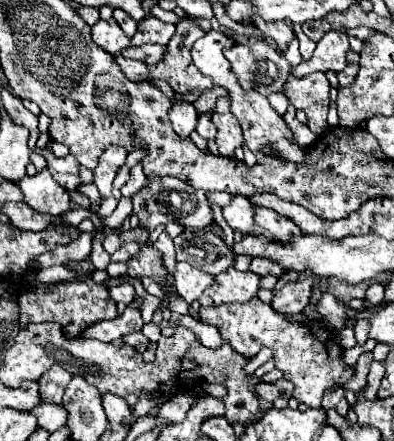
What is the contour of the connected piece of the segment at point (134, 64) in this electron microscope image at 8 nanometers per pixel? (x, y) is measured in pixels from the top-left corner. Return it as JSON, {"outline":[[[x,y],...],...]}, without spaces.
{"outline":[[[189,17],[187,19],[181,19],[181,23],[177,23],[177,33],[173,35],[173,39],[169,41],[167,49],[167,57],[157,63],[157,65],[147,65],[147,63],[141,63],[141,61],[133,61],[133,59],[125,59],[123,55],[121,57],[115,57],[117,65],[121,67],[123,75],[129,79],[129,81],[145,81],[145,79],[161,79],[161,81],[167,81],[171,85],[172,89],[181,94],[192,93],[196,89],[202,91],[208,91],[213,87],[213,79],[205,77],[201,71],[197,71],[197,67],[193,65],[191,61],[191,45],[203,35],[205,31],[199,29]]]}

